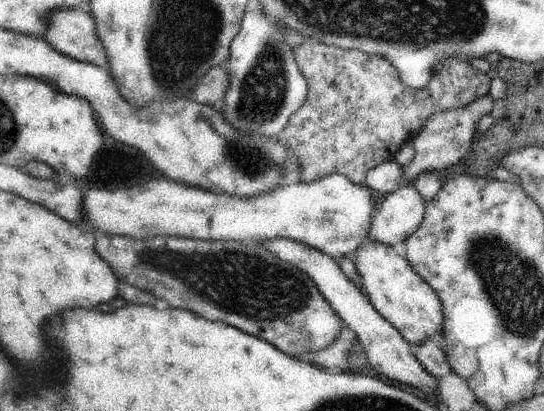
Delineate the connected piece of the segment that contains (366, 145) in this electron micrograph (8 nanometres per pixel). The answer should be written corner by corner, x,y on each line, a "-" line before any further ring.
306,40
304,44
296,46
291,52
293,53
293,58
297,63
300,73
307,81
307,98
304,104
302,104
302,107
288,120
287,126
283,131
283,138
286,141
286,146
288,146
289,150
293,152
294,156
301,163
301,170
299,173
301,174
302,183
310,183
320,180
320,178
323,178
324,176
339,173
340,175
346,176
353,184
363,185
368,172
376,166
379,166
379,164
382,164
382,162
386,162
386,160
395,160
396,153
400,151
401,147
407,141
416,139
416,136
424,129
428,119
435,116
437,113
465,108
476,100
482,99
485,95
489,94
491,83
493,82
488,74
482,74
482,72
474,70
470,63
460,61
459,59
447,59
446,61
439,63
436,68
434,68
435,74
431,77
428,84
422,86
422,88
415,88
403,84
398,70
379,55
370,55
368,52
364,53
357,49
349,50
339,48
332,44
326,45
313,40

